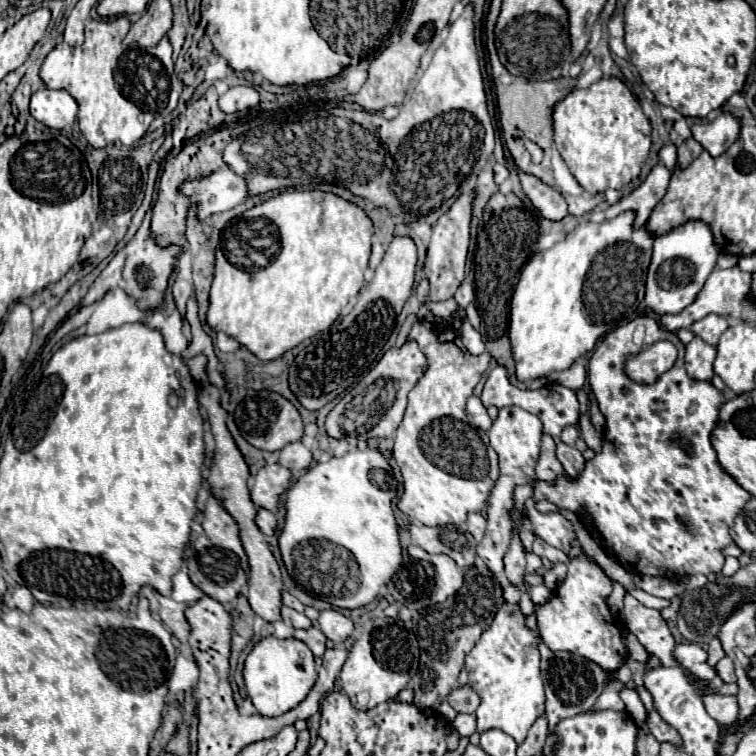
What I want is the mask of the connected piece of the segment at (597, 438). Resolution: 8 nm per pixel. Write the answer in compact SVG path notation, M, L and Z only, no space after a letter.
M581 414L581 438L585 440L585 444L591 448L591 450L601 450L601 444L603 444L603 434L597 432L589 420L589 414Z

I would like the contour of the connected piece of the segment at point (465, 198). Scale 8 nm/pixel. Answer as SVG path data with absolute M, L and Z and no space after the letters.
M467 190L455 200L451 210L443 214L437 224L433 226L433 236L425 260L425 274L431 282L431 300L441 302L447 300L455 294L459 288L463 274L465 274L465 258L467 258L467 248L469 248L469 230L471 230L471 214L473 214L473 200L475 200L475 190Z

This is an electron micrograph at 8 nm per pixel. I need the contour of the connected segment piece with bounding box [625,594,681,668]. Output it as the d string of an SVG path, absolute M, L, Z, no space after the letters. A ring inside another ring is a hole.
M625 594L625 614L627 614L627 628L639 638L639 642L653 654L661 660L663 666L673 666L673 668L681 668L677 666L677 660L673 658L673 646L675 646L675 640L667 628L667 622L661 618L659 610L653 610L653 608L647 608L643 606L641 602L637 602L631 594Z

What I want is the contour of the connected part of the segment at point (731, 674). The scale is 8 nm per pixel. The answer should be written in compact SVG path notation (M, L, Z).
M727 656L717 662L715 670L717 670L717 674L721 676L723 682L735 682L735 680L737 680L737 678L735 678L735 670L733 670L733 660L727 658Z

